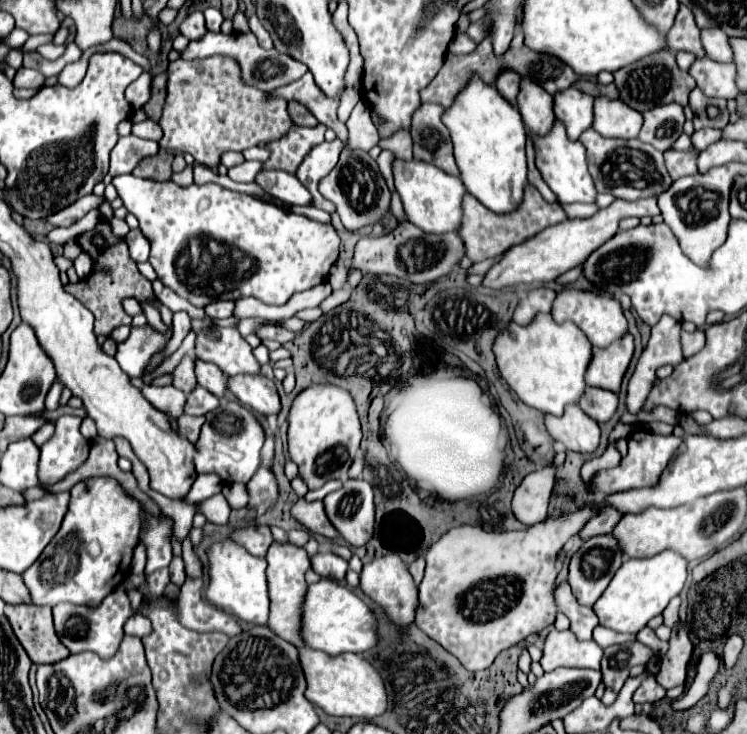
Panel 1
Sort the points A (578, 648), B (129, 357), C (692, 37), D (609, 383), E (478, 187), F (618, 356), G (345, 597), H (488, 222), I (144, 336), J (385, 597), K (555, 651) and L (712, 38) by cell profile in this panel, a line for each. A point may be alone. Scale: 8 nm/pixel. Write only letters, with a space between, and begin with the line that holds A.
A K
B I
C
D F
E
G
H
J
L

